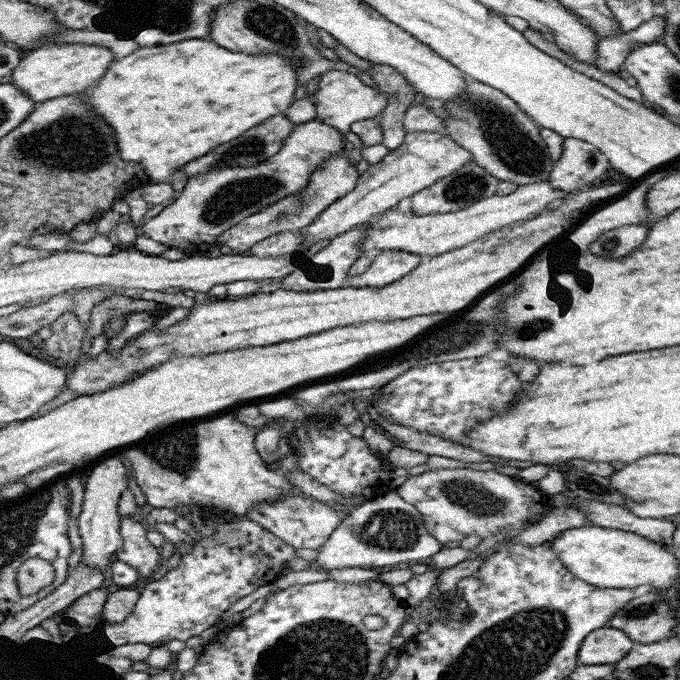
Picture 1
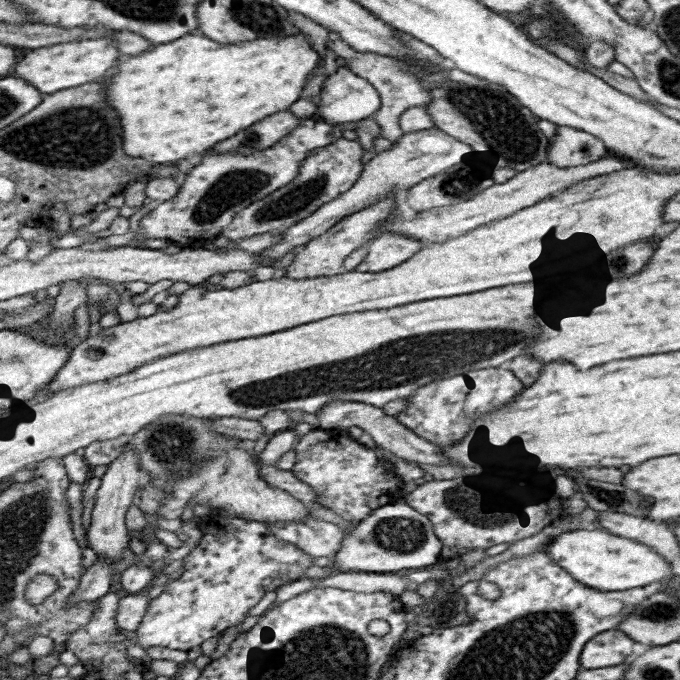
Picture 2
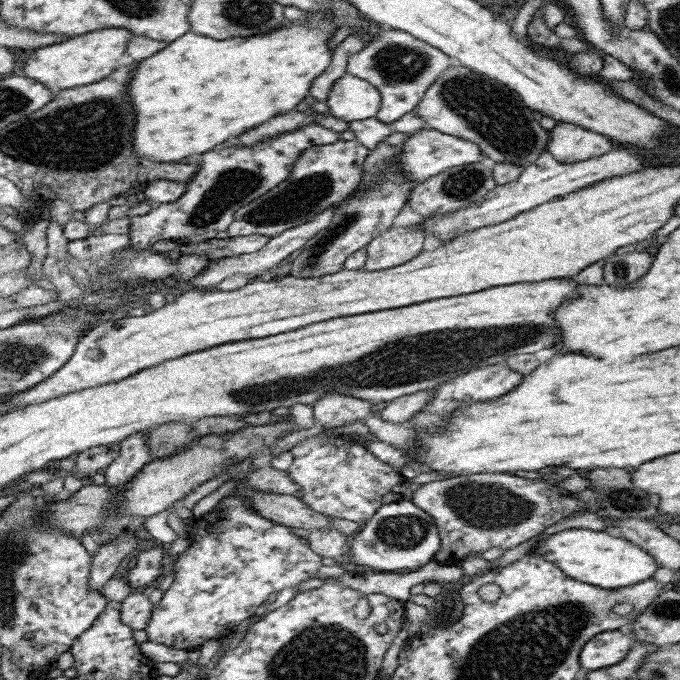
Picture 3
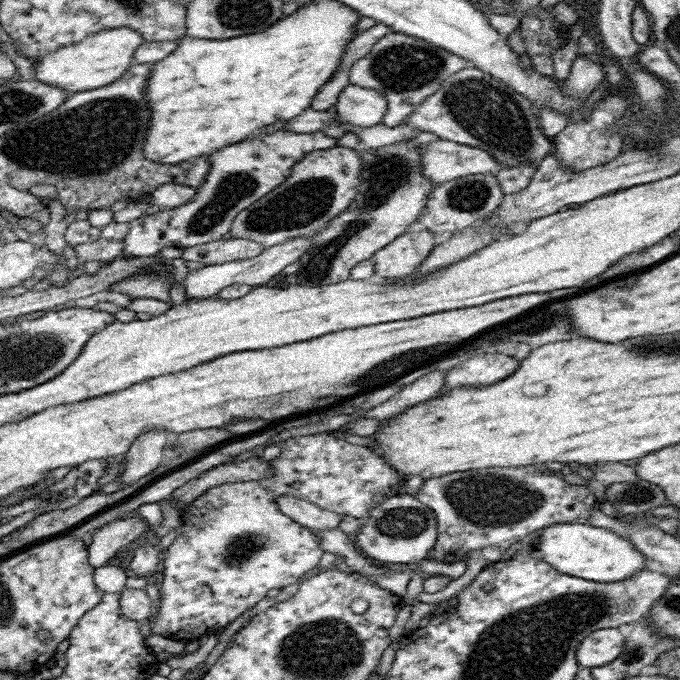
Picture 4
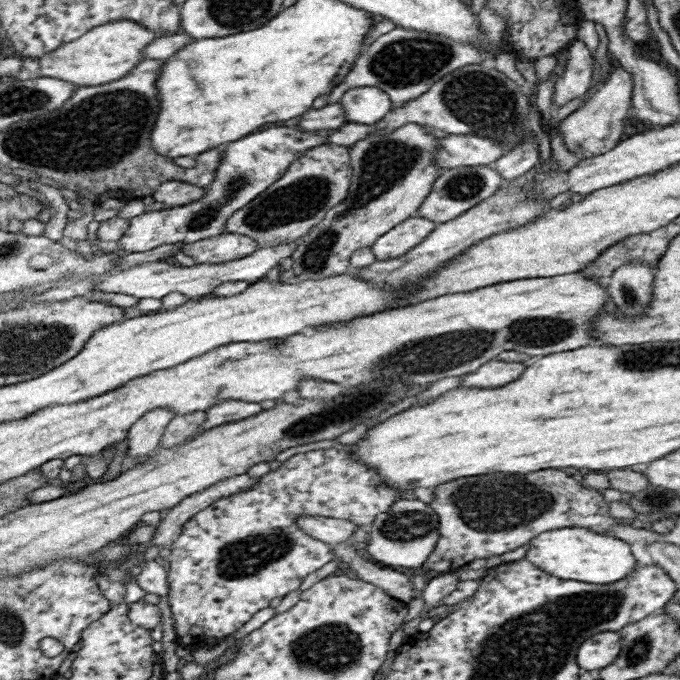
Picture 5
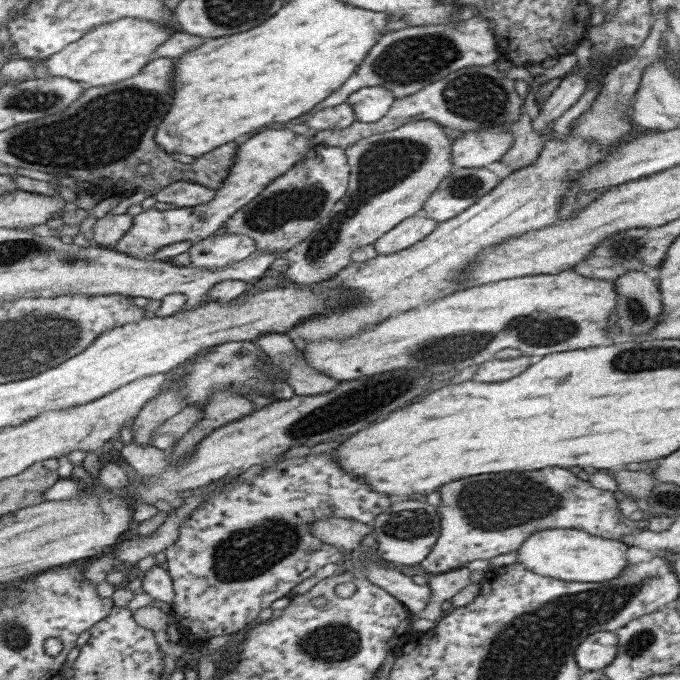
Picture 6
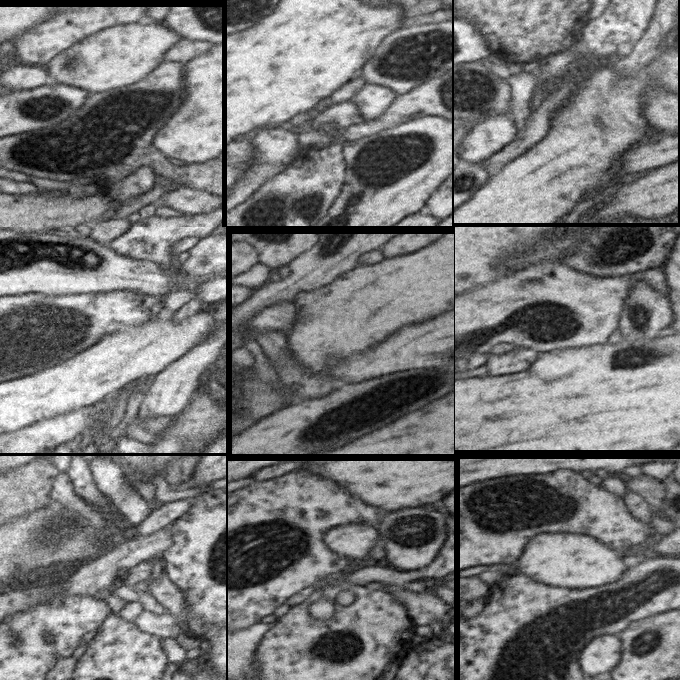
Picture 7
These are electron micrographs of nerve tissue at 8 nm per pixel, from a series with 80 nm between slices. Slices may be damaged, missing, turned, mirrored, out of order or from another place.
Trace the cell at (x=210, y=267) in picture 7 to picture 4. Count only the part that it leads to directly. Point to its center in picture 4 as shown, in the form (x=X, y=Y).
(x=224, y=251)

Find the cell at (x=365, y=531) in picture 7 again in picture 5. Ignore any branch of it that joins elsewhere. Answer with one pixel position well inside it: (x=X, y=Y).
(x=330, y=531)

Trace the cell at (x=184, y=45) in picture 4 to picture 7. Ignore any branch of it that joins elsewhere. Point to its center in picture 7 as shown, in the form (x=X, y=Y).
(x=313, y=42)

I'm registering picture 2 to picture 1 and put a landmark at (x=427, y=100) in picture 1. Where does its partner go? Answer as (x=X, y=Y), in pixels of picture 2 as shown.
(x=425, y=97)

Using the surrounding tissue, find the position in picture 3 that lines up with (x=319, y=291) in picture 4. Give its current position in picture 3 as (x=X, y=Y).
(x=315, y=283)

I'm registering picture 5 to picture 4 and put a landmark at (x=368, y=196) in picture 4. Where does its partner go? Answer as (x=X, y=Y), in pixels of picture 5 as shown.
(x=365, y=189)

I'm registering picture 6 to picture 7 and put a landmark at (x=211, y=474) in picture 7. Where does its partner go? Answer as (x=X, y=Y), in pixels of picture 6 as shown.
(x=213, y=472)

